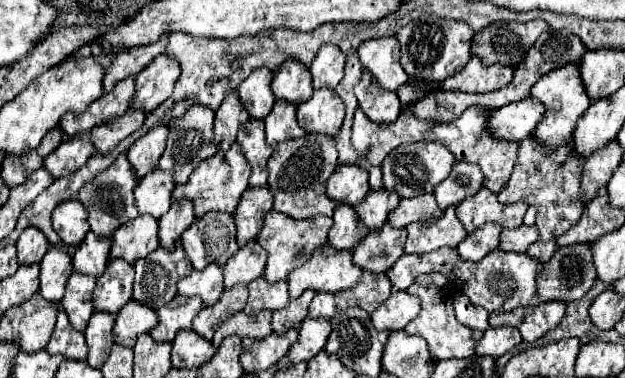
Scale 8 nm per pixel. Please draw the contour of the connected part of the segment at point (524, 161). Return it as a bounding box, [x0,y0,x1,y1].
[498,136,584,262]

